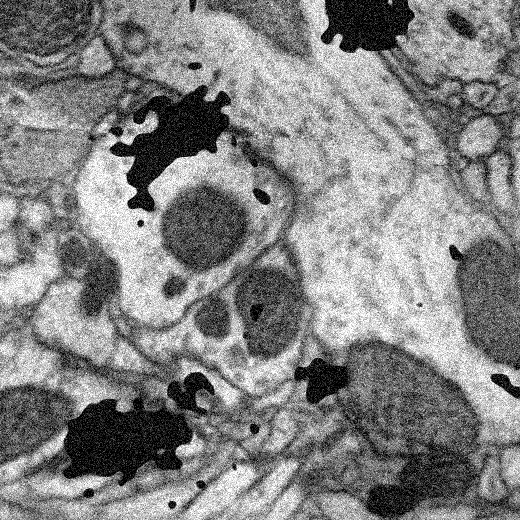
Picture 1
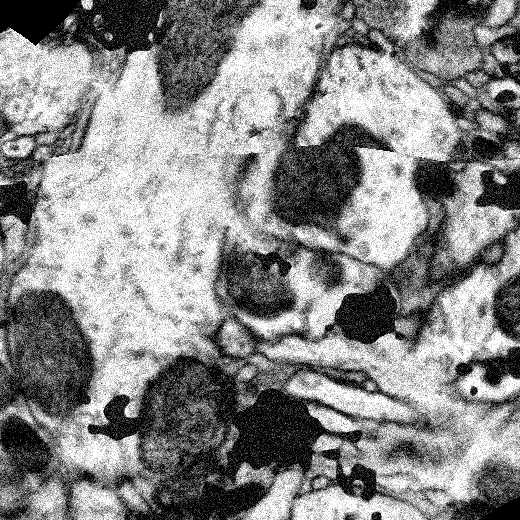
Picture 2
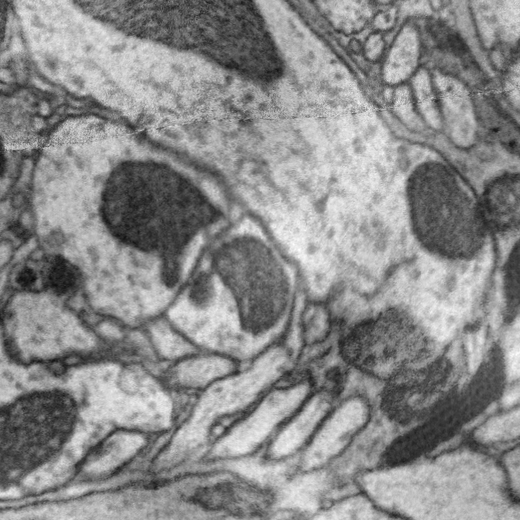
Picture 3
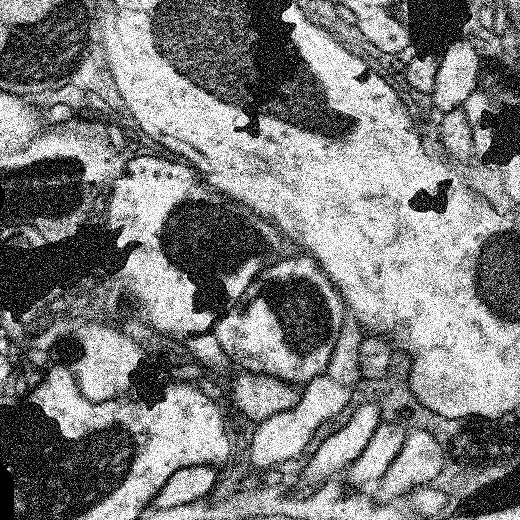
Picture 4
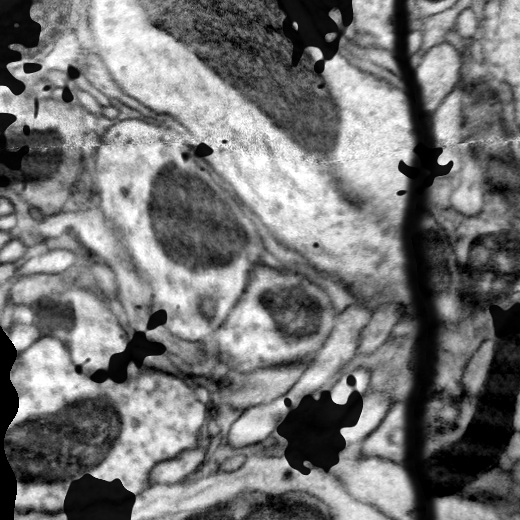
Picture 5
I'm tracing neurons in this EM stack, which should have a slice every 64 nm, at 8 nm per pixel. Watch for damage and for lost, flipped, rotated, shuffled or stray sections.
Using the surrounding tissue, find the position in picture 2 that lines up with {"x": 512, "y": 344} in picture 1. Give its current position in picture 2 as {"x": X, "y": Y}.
{"x": 56, "y": 396}

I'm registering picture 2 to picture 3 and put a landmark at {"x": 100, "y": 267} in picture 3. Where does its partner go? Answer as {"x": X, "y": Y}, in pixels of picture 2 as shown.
{"x": 393, "y": 189}

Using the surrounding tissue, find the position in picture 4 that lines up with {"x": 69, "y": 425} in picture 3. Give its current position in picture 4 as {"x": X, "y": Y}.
{"x": 129, "y": 466}

